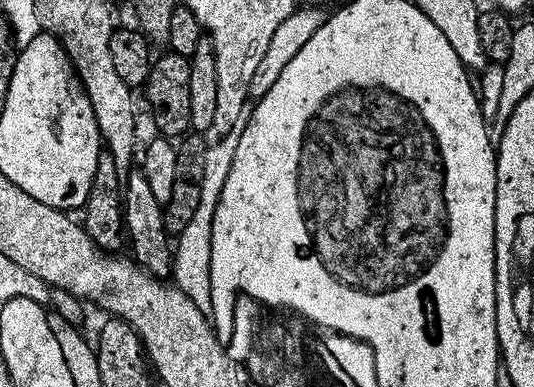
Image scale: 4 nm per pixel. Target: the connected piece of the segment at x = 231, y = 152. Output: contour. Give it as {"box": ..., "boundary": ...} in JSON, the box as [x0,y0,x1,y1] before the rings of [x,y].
{"box":[171,117,246,316],"boundary":[[[244,117],[235,120],[235,125],[232,126],[231,132],[218,137],[216,139],[217,143],[212,143],[209,146],[205,175],[199,192],[199,208],[195,208],[195,216],[191,216],[187,228],[183,228],[183,232],[176,235],[175,238],[171,281],[187,296],[191,296],[192,302],[195,303],[195,308],[199,308],[199,312],[203,312],[207,316],[212,315],[213,312],[211,308],[211,224],[215,220],[215,204],[219,204],[219,196],[223,192],[223,184],[227,184],[227,172],[231,172],[231,164],[235,161],[235,148],[239,148],[239,136],[243,136],[245,124],[246,119]]]}

